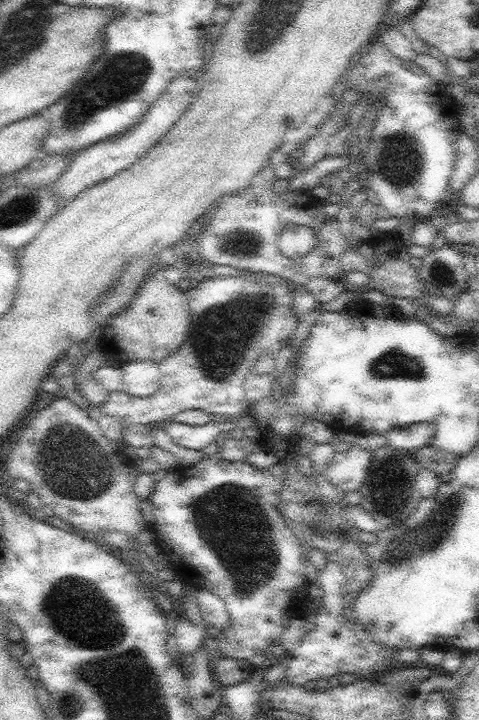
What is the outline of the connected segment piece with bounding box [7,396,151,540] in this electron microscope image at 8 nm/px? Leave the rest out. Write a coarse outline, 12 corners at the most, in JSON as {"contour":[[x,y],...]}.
{"contour":[[52,398],[7,470],[84,530],[151,527],[126,448]]}

